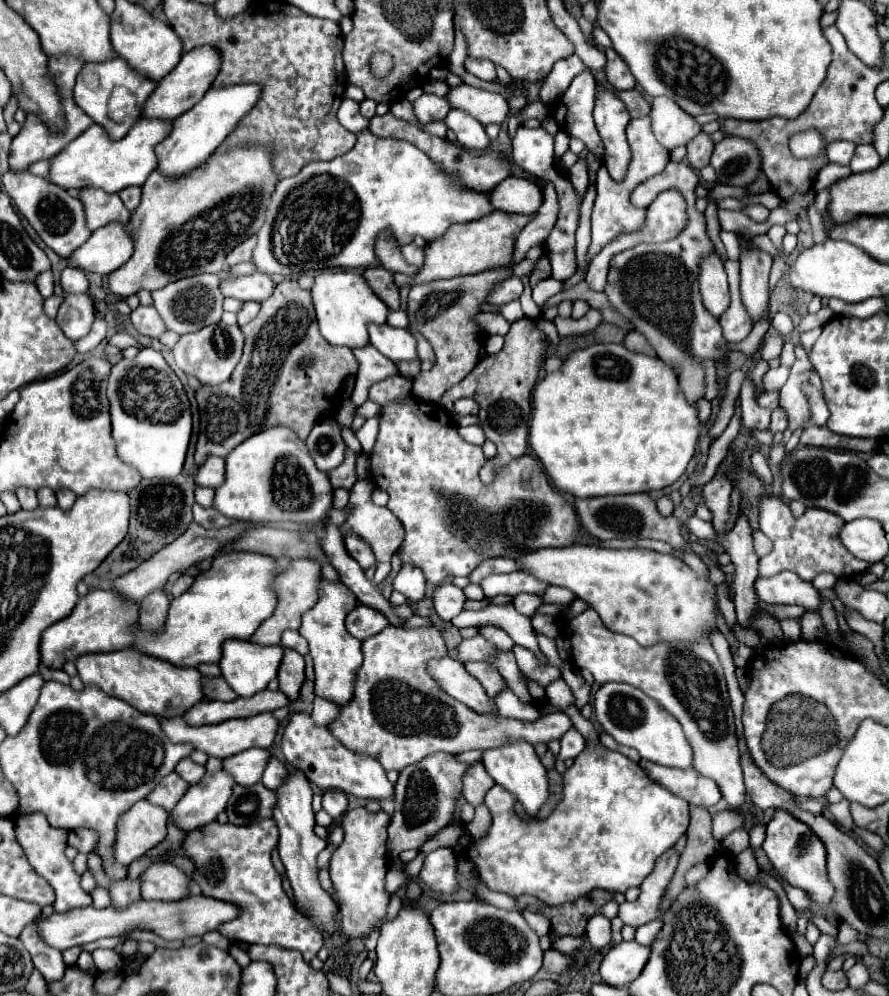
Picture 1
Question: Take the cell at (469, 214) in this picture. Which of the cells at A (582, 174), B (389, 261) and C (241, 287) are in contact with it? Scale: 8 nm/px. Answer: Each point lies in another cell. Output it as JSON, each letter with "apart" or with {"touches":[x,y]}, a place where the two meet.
{"A":"apart","B":{"touches":[376,241]},"C":{"touches":[265,273]}}

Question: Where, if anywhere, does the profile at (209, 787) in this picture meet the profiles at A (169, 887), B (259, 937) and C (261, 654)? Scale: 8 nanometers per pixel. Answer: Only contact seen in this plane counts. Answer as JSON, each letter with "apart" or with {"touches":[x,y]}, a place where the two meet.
{"A":"apart","B":{"touches":[201,826]},"C":"apart"}

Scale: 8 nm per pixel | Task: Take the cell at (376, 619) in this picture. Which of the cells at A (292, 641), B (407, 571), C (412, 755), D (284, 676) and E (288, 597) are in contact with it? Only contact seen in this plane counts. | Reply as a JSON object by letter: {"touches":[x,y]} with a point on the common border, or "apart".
{"A":"apart","B":"apart","C":{"touches":[376,633]},"D":"apart","E":"apart"}

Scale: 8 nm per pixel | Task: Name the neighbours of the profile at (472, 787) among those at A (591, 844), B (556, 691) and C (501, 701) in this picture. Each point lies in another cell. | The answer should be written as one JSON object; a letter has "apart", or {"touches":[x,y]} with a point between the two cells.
{"A":{"touches":[487,792]},"B":"apart","C":"apart"}

